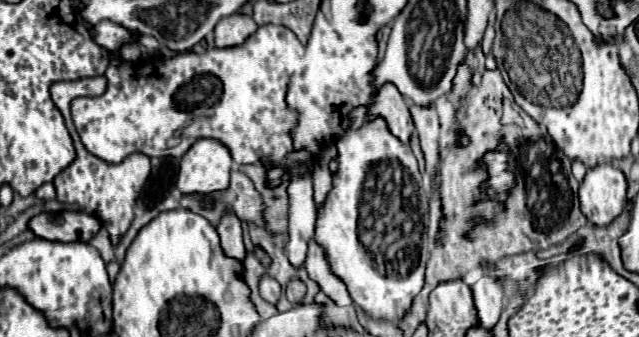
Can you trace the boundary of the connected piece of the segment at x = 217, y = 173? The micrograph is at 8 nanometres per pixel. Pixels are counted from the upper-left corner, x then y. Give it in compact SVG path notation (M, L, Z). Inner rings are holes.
M197 140L181 160L177 188L181 194L199 194L205 208L213 208L213 192L229 188L231 154L217 140Z

